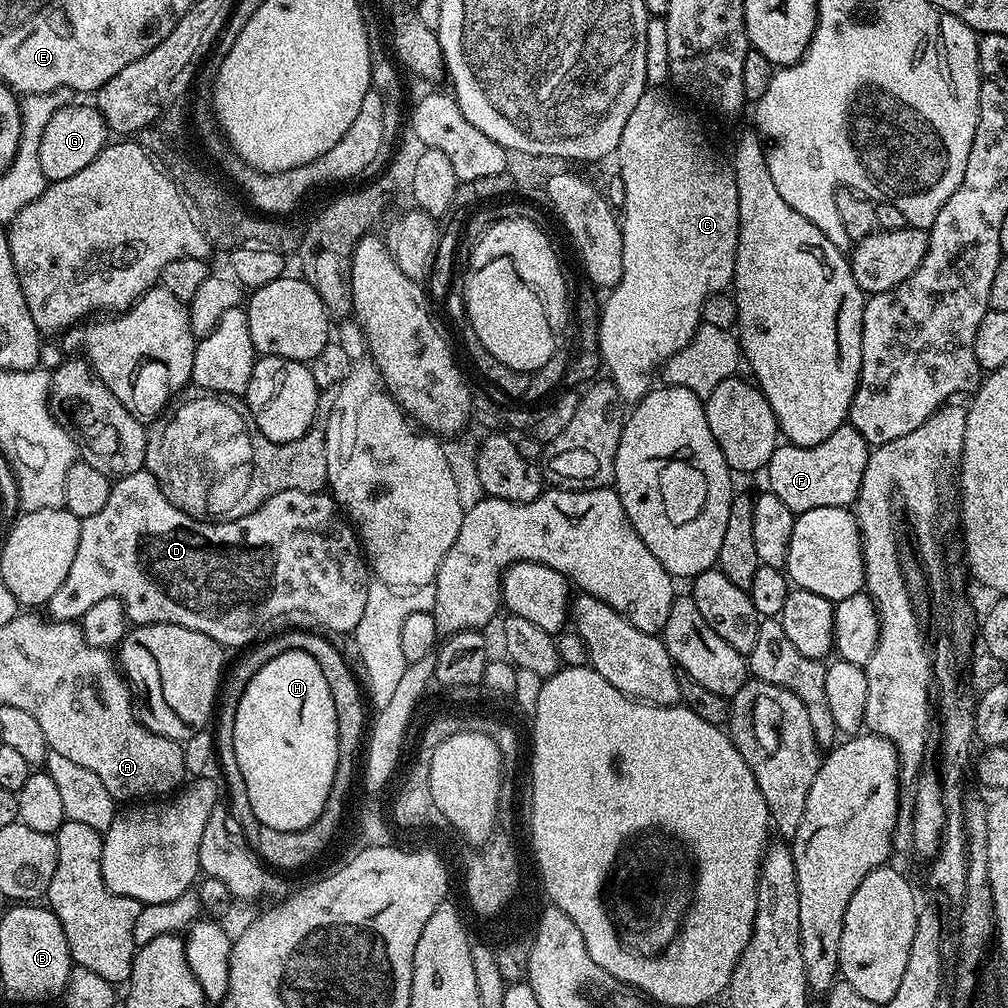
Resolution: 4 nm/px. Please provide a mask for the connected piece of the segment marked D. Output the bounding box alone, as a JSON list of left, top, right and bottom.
[46,470,370,650]

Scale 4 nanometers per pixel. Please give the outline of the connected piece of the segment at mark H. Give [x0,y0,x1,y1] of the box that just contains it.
[234,646,340,832]

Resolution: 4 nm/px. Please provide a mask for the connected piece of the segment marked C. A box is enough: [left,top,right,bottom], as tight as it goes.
[598,87,740,402]

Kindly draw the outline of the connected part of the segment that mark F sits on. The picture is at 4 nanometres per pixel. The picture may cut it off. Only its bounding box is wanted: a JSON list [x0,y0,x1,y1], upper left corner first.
[766,422,870,514]

